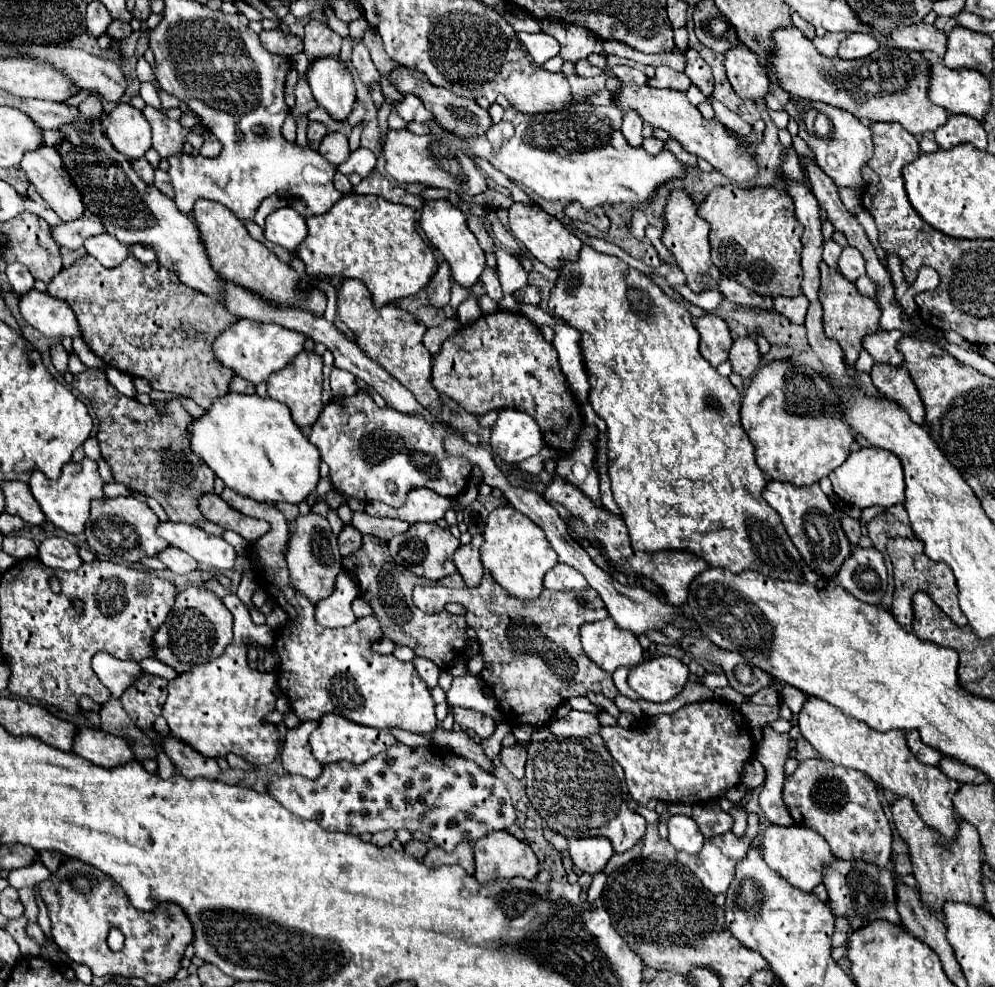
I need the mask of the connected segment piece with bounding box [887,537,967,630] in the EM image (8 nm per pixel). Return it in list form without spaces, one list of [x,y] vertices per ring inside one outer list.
[[[889,537],[887,541],[887,553],[893,561],[893,573],[895,573],[895,595],[893,595],[893,607],[891,613],[897,619],[897,623],[909,630],[913,622],[912,597],[917,591],[929,593],[929,597],[957,623],[959,627],[967,625],[967,617],[963,615],[957,599],[957,585],[951,569],[945,563],[935,563],[923,553],[923,543],[919,539],[903,539],[903,537]]]

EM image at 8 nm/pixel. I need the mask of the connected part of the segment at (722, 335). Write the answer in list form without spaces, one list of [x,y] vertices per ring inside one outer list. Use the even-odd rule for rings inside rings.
[[[707,313],[695,321],[695,327],[701,333],[701,345],[699,345],[701,355],[713,367],[719,367],[721,363],[725,363],[729,355],[729,347],[733,343],[727,323],[719,315]]]

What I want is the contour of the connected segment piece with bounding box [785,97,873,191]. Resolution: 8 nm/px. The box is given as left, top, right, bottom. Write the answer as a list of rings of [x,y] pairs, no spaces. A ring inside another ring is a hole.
[[[791,97],[789,103],[785,105],[785,111],[789,113],[789,117],[797,121],[799,137],[817,155],[817,163],[823,169],[823,173],[827,173],[841,187],[853,187],[861,191],[865,187],[861,177],[861,167],[869,161],[869,155],[873,149],[871,129],[863,125],[855,115],[849,115],[847,111],[841,111],[839,107],[831,107],[817,101]]]

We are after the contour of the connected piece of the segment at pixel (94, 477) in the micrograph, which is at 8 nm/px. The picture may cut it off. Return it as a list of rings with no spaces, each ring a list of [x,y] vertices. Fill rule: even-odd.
[[[83,459],[79,463],[71,461],[69,465],[63,467],[63,473],[57,481],[45,479],[45,475],[41,475],[41,471],[33,473],[29,479],[29,487],[33,497],[37,499],[37,503],[41,505],[45,517],[57,525],[59,529],[67,531],[67,533],[83,533],[85,531],[85,523],[89,521],[89,511],[91,511],[91,501],[95,499],[107,499],[103,493],[103,485],[105,481],[101,479],[99,471],[97,471],[97,463],[91,459]]]

